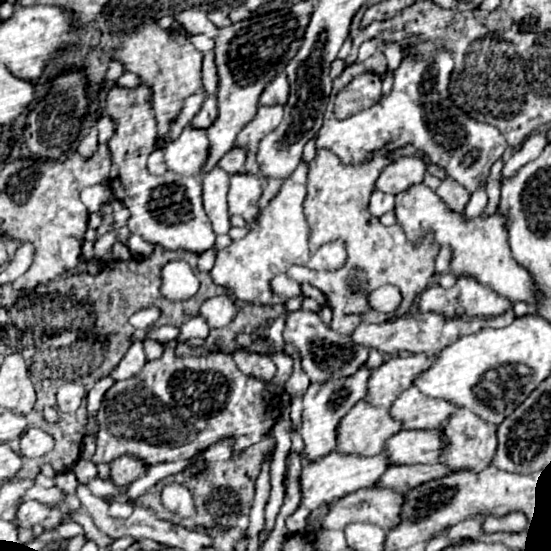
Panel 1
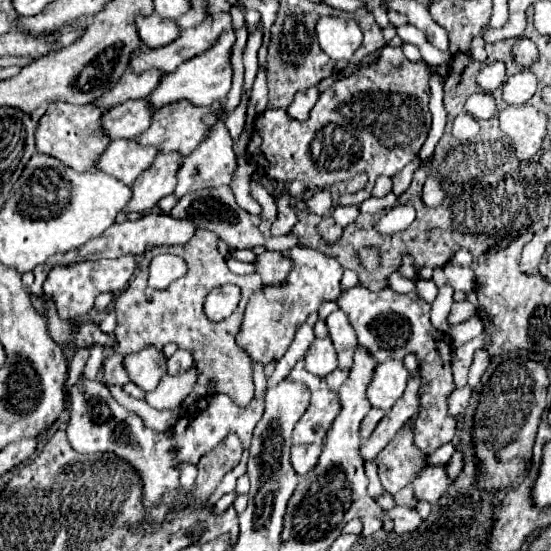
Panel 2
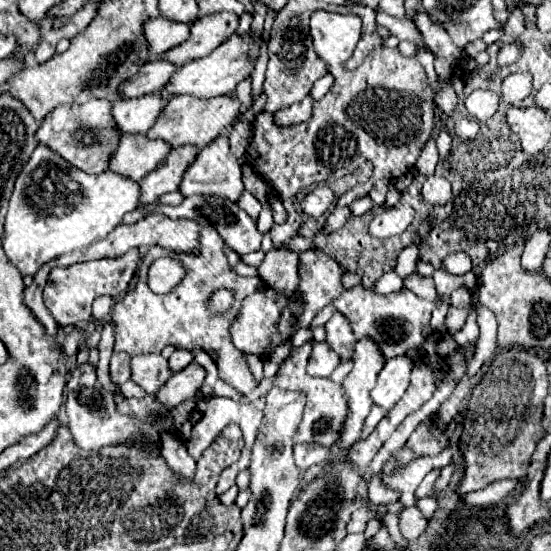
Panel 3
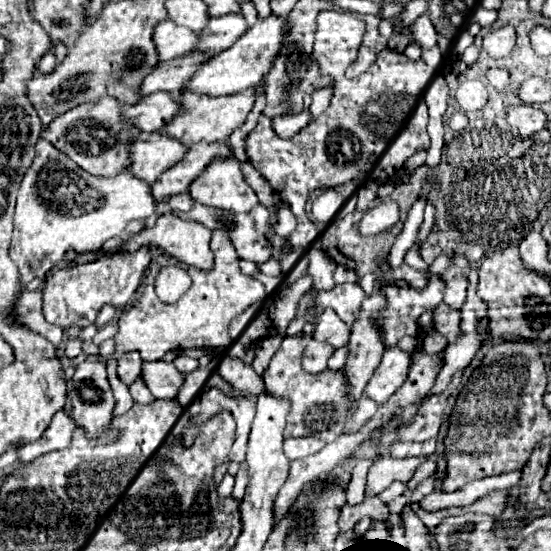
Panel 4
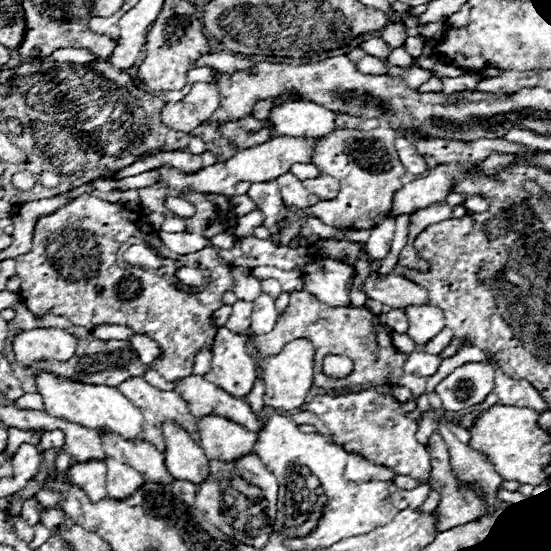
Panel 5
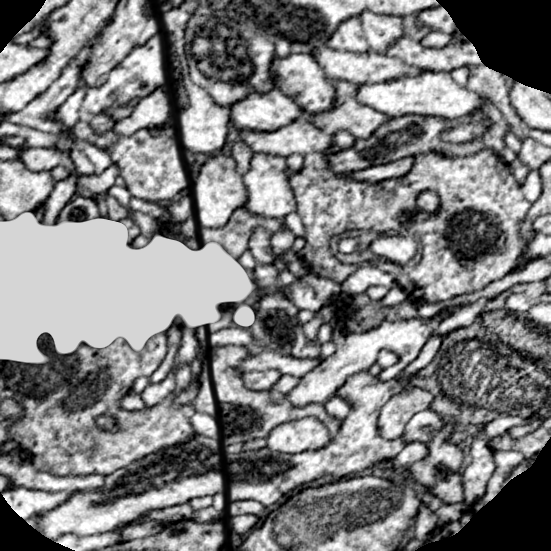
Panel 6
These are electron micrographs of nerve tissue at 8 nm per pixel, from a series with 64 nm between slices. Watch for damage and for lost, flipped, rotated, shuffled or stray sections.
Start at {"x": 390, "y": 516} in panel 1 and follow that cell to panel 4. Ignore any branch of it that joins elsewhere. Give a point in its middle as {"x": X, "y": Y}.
{"x": 222, "y": 32}

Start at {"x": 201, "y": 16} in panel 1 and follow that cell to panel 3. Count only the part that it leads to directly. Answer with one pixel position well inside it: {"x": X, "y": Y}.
{"x": 413, "y": 523}

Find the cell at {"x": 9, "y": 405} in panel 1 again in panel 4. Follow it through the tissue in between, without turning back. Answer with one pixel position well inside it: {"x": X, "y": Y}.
{"x": 528, "y": 119}

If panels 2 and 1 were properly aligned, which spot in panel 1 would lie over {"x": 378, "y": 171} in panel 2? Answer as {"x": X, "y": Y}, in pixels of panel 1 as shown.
{"x": 160, "y": 365}

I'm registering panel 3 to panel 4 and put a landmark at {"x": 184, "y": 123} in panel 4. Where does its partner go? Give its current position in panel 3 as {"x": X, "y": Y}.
{"x": 180, "y": 120}

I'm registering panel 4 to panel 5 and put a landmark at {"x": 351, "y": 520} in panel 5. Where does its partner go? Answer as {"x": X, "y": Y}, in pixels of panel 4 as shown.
{"x": 30, "y": 223}

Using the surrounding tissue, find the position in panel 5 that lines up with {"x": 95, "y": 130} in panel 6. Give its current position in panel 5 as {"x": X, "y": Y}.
{"x": 418, "y": 472}

